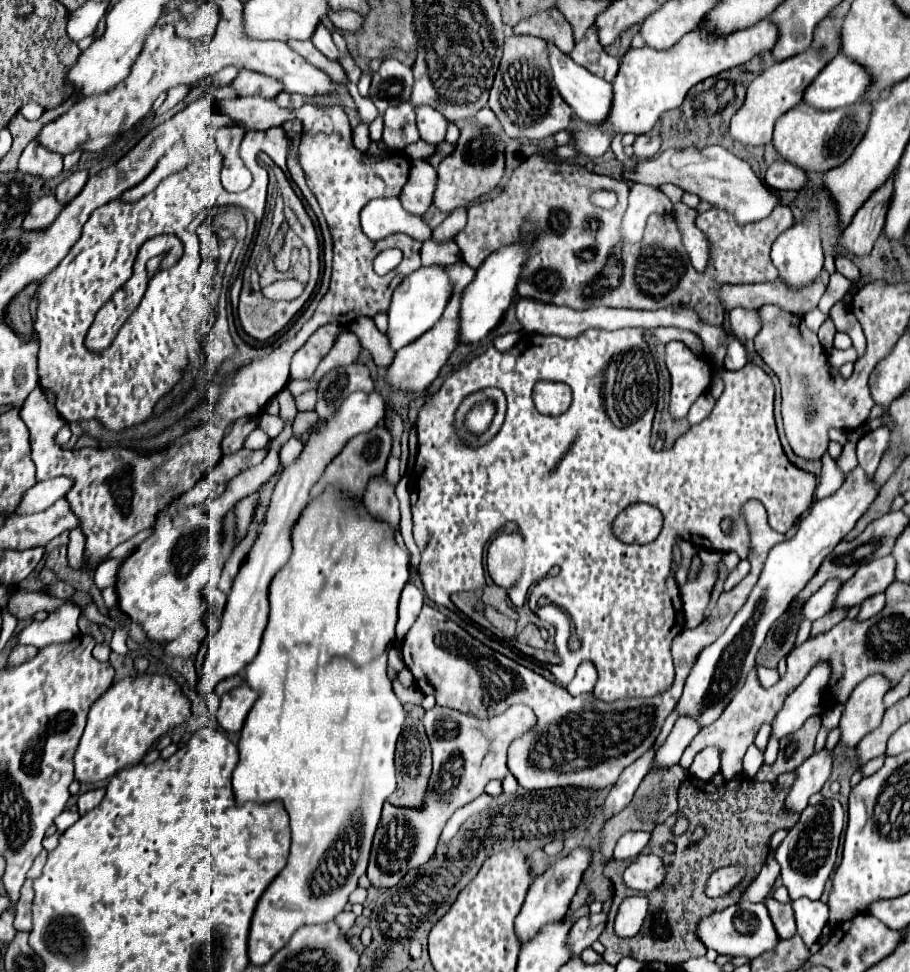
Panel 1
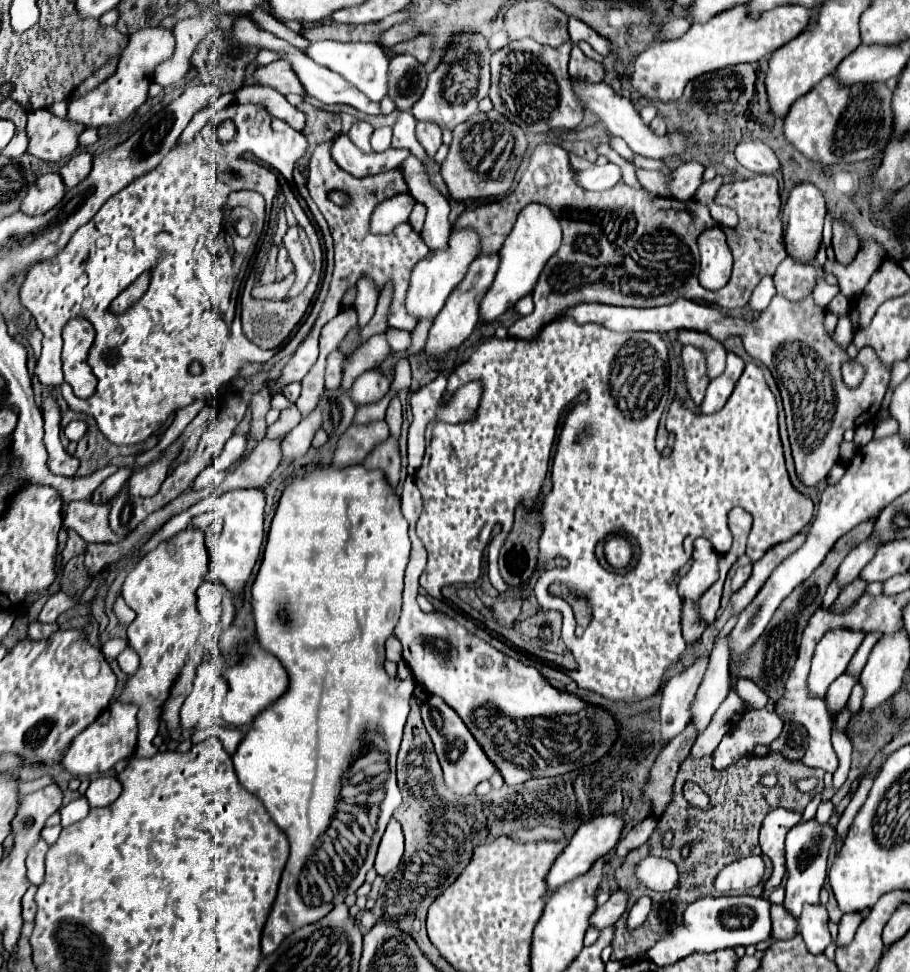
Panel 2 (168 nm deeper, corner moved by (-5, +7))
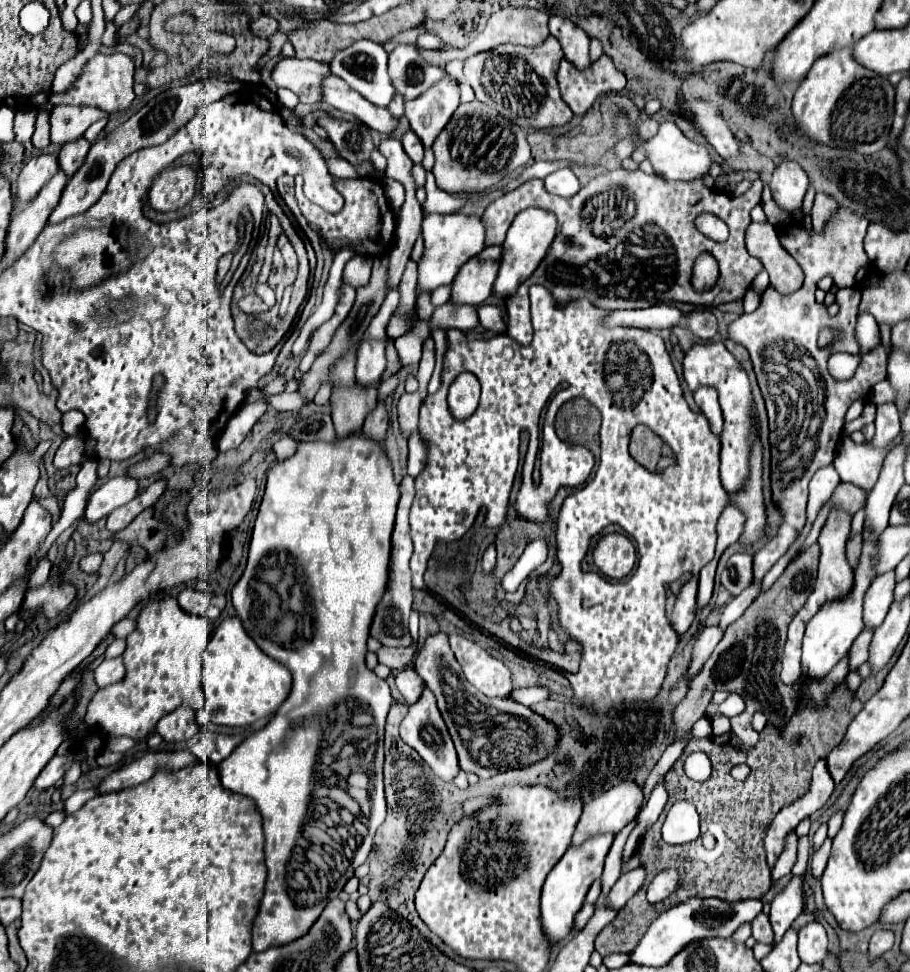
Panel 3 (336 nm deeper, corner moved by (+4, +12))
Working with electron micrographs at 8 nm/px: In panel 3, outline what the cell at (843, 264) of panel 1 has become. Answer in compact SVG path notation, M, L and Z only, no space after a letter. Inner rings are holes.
M816 193L816 199L814 199L814 205L812 205L812 225L814 229L820 229L824 227L824 223L828 221L828 217L832 215L832 211L838 207L838 203L834 201L834 197L826 195L826 193Z

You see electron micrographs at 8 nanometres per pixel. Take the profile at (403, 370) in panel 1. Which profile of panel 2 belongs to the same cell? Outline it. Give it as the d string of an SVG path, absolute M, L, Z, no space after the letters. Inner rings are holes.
M491 254L491 256L477 256L475 262L469 266L469 272L467 276L463 278L461 286L457 290L453 290L453 294L449 296L449 302L445 304L445 308L441 310L441 314L437 314L437 318L433 320L433 326L429 330L429 336L427 336L427 342L425 342L425 348L423 348L423 356L433 356L433 358L441 358L443 354L447 354L451 348L455 346L461 346L463 340L469 338L469 334L475 330L477 326L477 312L479 312L479 302L485 294L485 290L489 290L493 278L495 278L495 272L497 272L497 266L499 266L499 256L497 254Z

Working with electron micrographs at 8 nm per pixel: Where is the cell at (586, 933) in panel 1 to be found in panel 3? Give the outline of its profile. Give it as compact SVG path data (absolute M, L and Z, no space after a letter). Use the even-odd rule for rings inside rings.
M640 865L638 869L632 869L628 873L622 873L620 879L616 881L616 885L612 887L608 899L610 899L610 905L620 909L628 903L630 897L636 895L636 891L644 885L644 879L646 879L646 869Z

